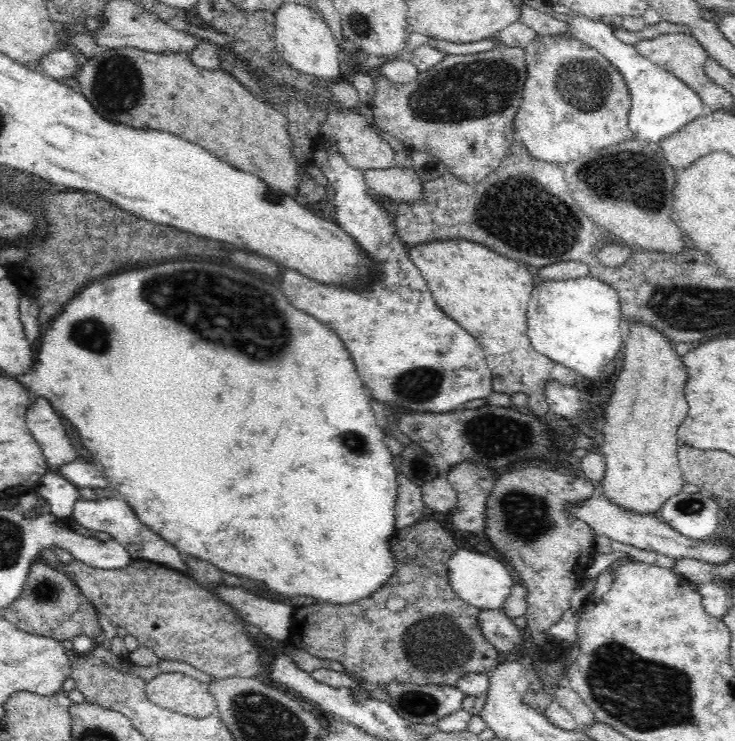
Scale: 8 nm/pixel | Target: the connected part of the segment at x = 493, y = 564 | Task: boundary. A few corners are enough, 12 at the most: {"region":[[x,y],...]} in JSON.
{"region":[[458,549],[452,591],[480,610],[504,609],[515,586],[494,554]]}

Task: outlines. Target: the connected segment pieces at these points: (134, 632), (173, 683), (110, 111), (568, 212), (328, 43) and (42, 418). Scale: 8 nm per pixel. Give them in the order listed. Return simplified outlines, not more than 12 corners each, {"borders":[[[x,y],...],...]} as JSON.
{"borders":[[[148,560],[64,571],[161,659],[216,679],[262,660],[234,607]],[[160,673],[145,694],[186,716],[218,713],[209,685],[183,673]],[[103,49],[96,113],[172,132],[296,196],[288,121],[190,52]],[[510,146],[478,183],[448,171],[398,205],[405,244],[460,238],[540,268],[600,228],[563,165]],[[308,5],[275,12],[275,50],[290,68],[337,80],[339,42]],[[46,398],[27,408],[26,424],[58,471],[76,459],[62,419]]]}

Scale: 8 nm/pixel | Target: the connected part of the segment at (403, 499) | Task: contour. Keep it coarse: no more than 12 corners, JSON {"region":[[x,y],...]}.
{"region":[[398,478],[394,525],[399,531],[422,516],[420,485]]}

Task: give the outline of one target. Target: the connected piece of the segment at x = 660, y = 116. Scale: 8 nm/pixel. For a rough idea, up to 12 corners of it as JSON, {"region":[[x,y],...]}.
{"region":[[571,12],[564,36],[622,73],[627,124],[657,146],[708,111],[672,72],[616,38]]}

